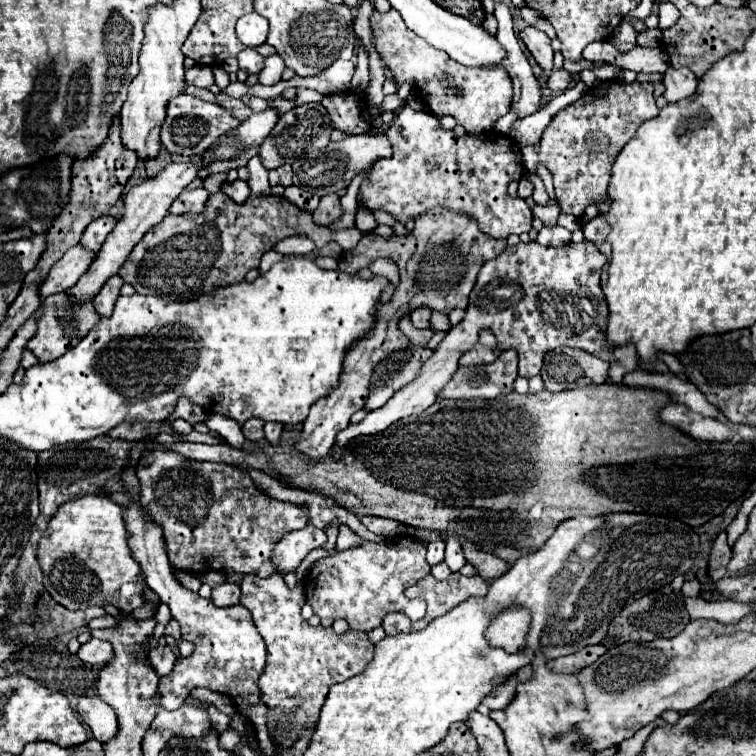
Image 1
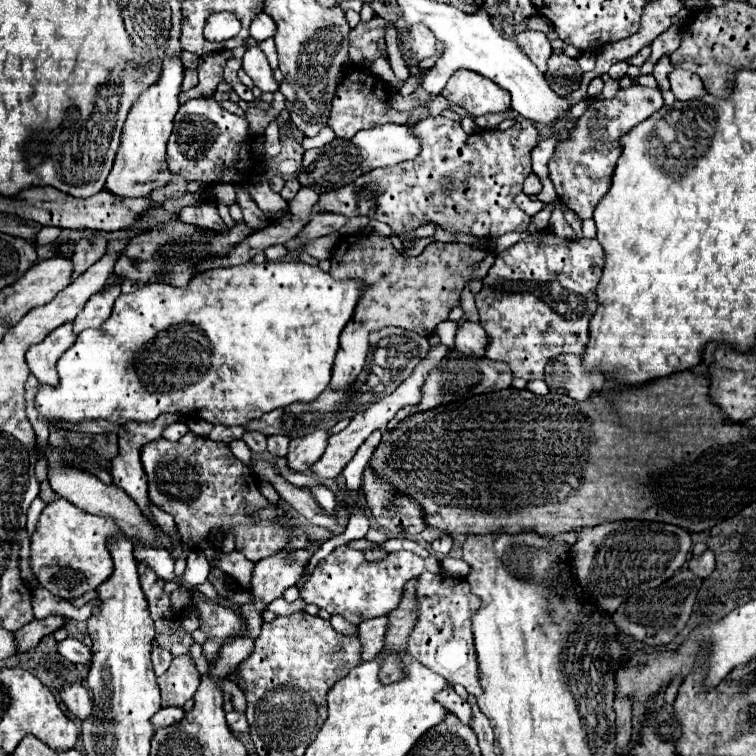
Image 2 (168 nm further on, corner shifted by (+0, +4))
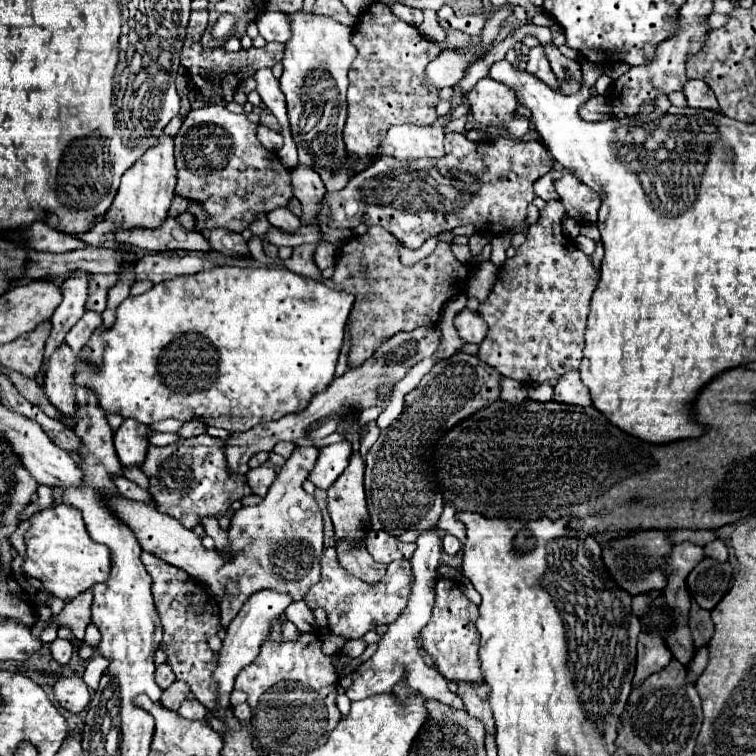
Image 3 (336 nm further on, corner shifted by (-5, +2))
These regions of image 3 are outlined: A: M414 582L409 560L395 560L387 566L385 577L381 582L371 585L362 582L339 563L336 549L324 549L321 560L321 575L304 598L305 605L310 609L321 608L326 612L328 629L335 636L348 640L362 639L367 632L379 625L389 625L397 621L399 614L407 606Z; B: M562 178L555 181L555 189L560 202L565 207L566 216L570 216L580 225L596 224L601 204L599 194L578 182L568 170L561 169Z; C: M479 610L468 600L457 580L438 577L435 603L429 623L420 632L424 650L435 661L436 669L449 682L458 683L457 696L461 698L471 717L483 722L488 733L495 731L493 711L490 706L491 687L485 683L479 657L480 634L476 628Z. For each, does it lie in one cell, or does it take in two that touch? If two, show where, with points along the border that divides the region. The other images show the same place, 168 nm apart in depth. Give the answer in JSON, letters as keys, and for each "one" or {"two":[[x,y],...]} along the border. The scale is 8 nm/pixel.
{"A":"one","B":"one","C":{"two":[[484,681],[477,684],[467,681],[457,682]]}}

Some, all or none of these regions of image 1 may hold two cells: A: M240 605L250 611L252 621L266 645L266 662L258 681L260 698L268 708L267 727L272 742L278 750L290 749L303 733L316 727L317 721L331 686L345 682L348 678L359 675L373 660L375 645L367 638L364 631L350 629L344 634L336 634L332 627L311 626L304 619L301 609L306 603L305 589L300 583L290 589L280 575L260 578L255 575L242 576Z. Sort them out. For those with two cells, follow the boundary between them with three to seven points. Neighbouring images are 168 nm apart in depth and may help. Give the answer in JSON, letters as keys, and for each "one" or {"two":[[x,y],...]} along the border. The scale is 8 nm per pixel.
{"A":"one"}

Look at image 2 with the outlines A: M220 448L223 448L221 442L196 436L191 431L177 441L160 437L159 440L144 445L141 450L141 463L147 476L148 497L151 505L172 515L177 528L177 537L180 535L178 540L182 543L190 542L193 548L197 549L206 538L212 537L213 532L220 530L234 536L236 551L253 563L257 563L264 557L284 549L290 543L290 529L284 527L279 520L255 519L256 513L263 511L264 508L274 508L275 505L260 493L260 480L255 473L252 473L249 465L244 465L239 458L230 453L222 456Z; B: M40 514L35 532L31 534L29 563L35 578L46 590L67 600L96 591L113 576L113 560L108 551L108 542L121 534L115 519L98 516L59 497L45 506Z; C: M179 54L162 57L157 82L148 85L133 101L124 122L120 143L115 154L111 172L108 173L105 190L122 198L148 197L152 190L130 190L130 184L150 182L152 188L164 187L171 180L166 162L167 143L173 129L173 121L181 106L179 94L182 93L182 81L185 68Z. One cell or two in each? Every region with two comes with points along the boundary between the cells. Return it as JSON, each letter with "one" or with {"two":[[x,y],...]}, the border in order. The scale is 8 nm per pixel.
{"A":"one","B":"one","C":"one"}

